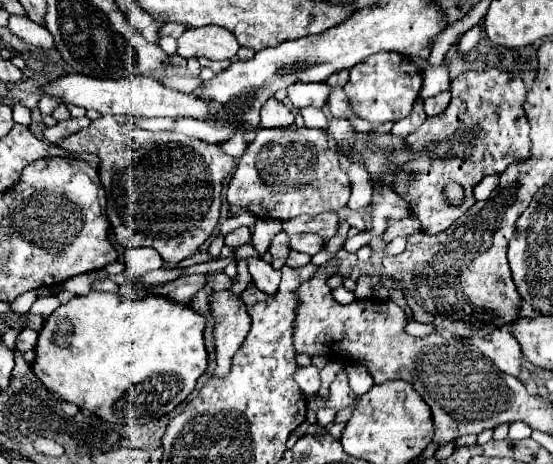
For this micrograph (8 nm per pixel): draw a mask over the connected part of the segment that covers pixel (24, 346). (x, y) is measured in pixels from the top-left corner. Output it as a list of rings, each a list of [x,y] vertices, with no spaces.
[[[24,328],[18,338],[16,338],[16,350],[20,352],[26,352],[26,350],[32,350],[36,346],[36,340],[38,340],[38,332],[30,330],[30,328]]]

